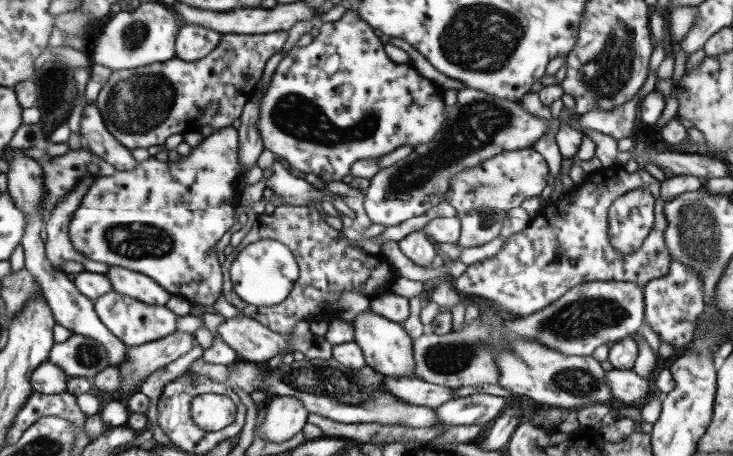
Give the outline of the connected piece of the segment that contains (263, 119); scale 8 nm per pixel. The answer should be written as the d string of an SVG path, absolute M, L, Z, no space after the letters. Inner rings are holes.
M348 8L345 10L344 15L336 22L319 23L319 34L312 39L312 42L304 47L292 47L286 56L279 62L272 80L270 88L266 91L265 95L261 98L259 104L260 112L257 120L257 127L266 150L274 152L277 159L287 165L287 167L296 168L302 173L316 174L318 178L322 178L326 183L342 181L344 176L348 176L351 171L351 166L357 160L364 160L367 158L382 157L385 154L396 150L399 146L410 144L410 146L420 146L430 141L434 142L436 136L439 134L442 123L447 115L447 105L444 103L443 93L428 78L422 77L417 70L409 63L398 64L386 54L385 44L382 43L380 38L374 33L374 29L356 12L354 9Z

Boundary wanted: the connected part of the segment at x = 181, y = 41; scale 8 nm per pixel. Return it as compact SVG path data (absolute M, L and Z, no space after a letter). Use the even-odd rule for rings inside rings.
M181 25L175 42L175 56L186 61L204 58L212 52L222 34L200 25Z

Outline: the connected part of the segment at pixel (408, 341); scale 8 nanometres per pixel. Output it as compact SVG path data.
M371 310L363 311L353 320L355 324L356 344L363 350L365 364L371 366L377 373L386 376L415 376L416 361L413 355L413 339L406 333L403 324L388 320L386 317L374 314Z

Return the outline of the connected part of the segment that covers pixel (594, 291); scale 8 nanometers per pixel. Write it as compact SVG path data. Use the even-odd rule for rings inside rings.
M590 281L573 286L538 312L505 320L503 328L522 338L537 338L568 356L590 356L598 346L611 345L639 331L645 320L644 307L643 288L635 282Z

